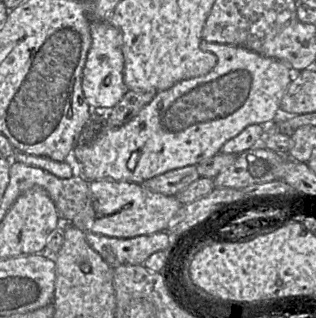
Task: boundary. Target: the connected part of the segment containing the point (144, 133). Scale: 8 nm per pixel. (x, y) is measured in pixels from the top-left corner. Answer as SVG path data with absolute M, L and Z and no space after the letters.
M202 39L200 49L216 55L215 67L204 76L181 80L171 88L158 92L140 112L126 124L117 128L105 127L88 144L73 148L78 162L78 173L87 181L113 180L142 184L144 181L168 171L198 165L220 153L222 146L240 134L247 126L268 126L280 114L282 97L295 72L286 63L262 56L243 47L211 43Z

